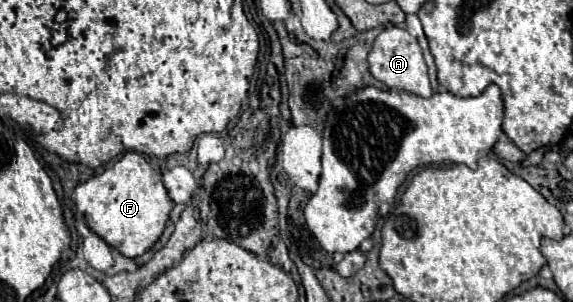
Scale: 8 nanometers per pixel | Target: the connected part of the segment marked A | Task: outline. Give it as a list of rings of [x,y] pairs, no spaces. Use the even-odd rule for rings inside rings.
[[[387,25],[377,35],[377,39],[375,39],[373,47],[371,47],[371,53],[369,53],[369,71],[377,81],[385,83],[389,89],[411,91],[411,93],[415,93],[419,97],[431,97],[433,95],[421,47],[419,47],[417,39],[413,35],[409,35],[401,27]]]

